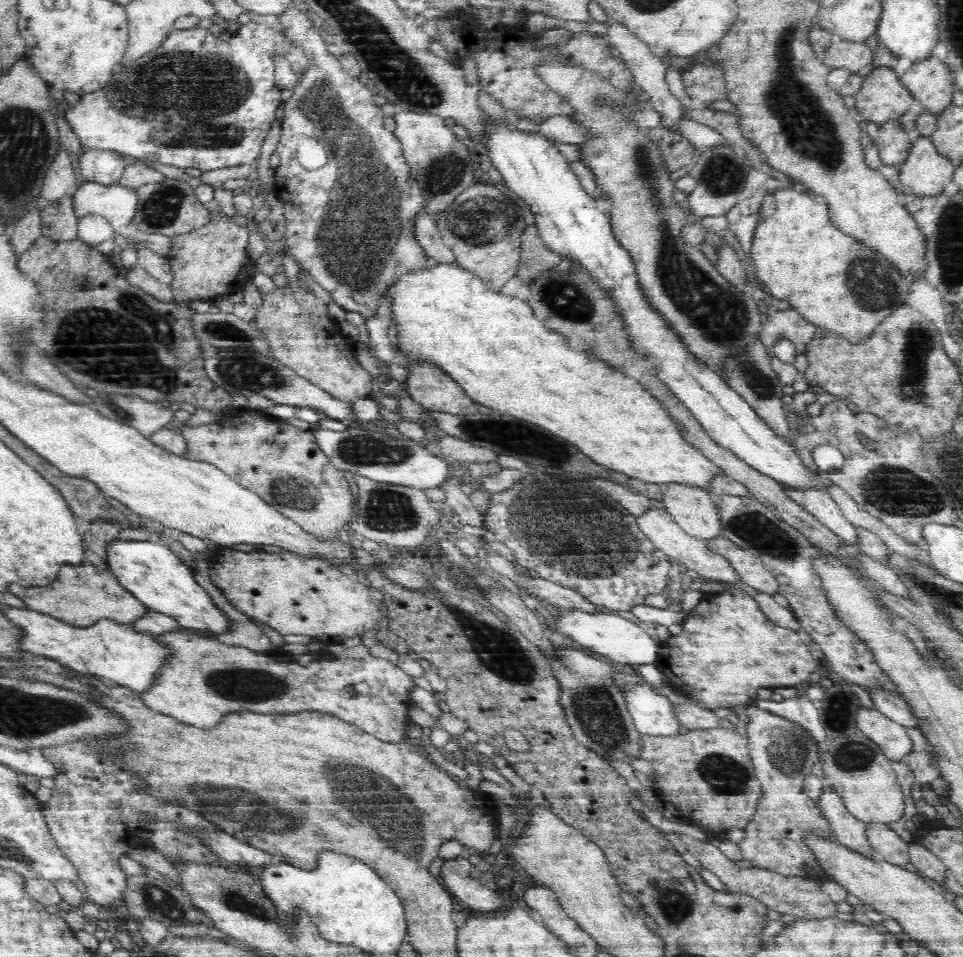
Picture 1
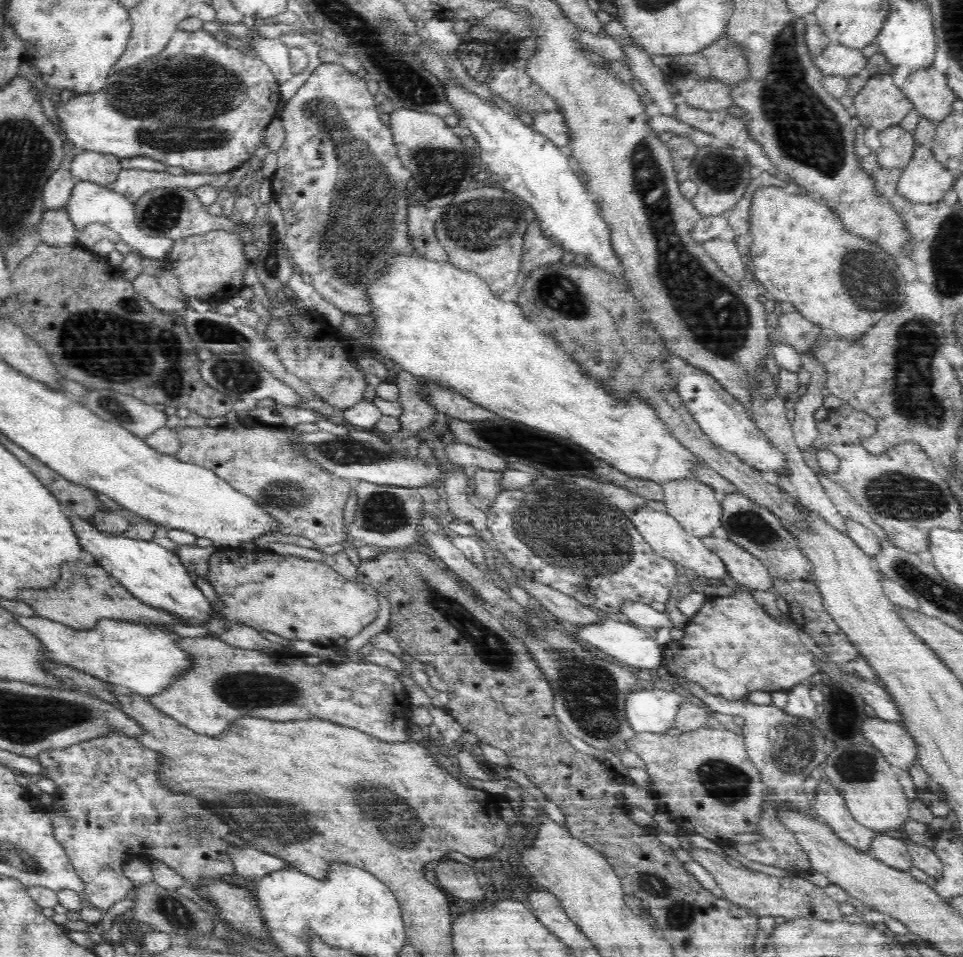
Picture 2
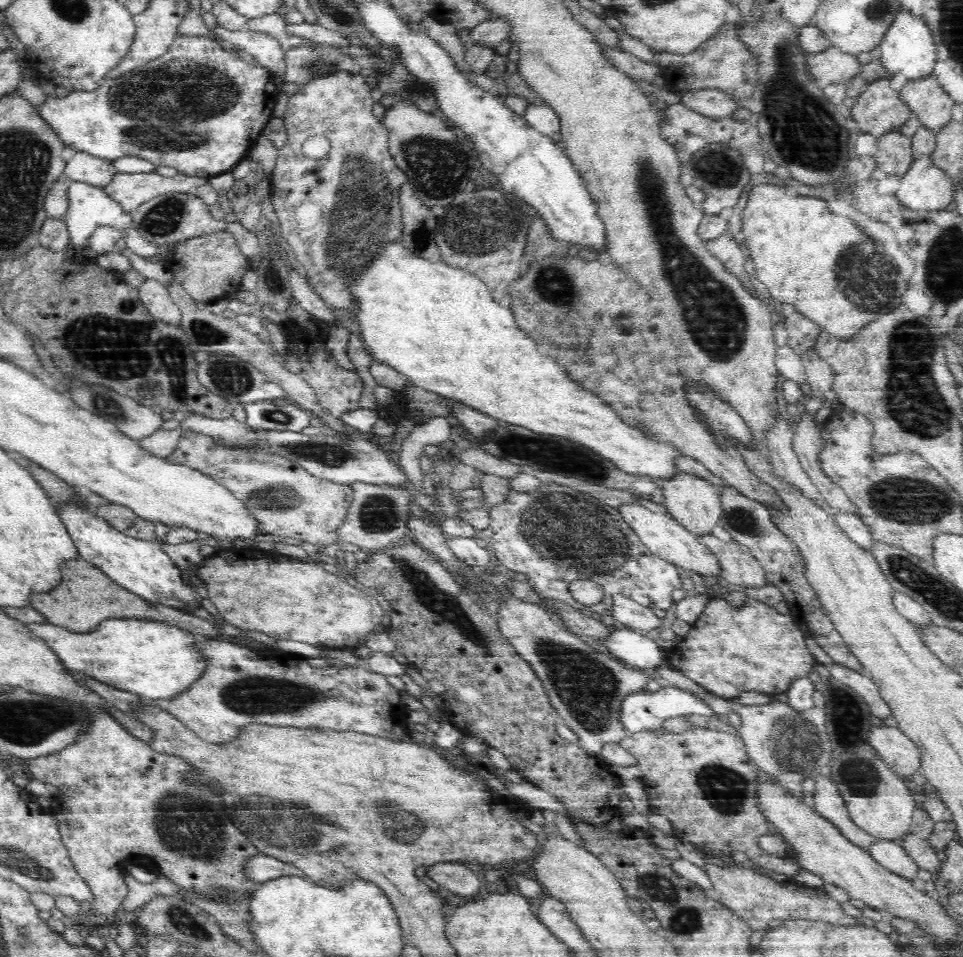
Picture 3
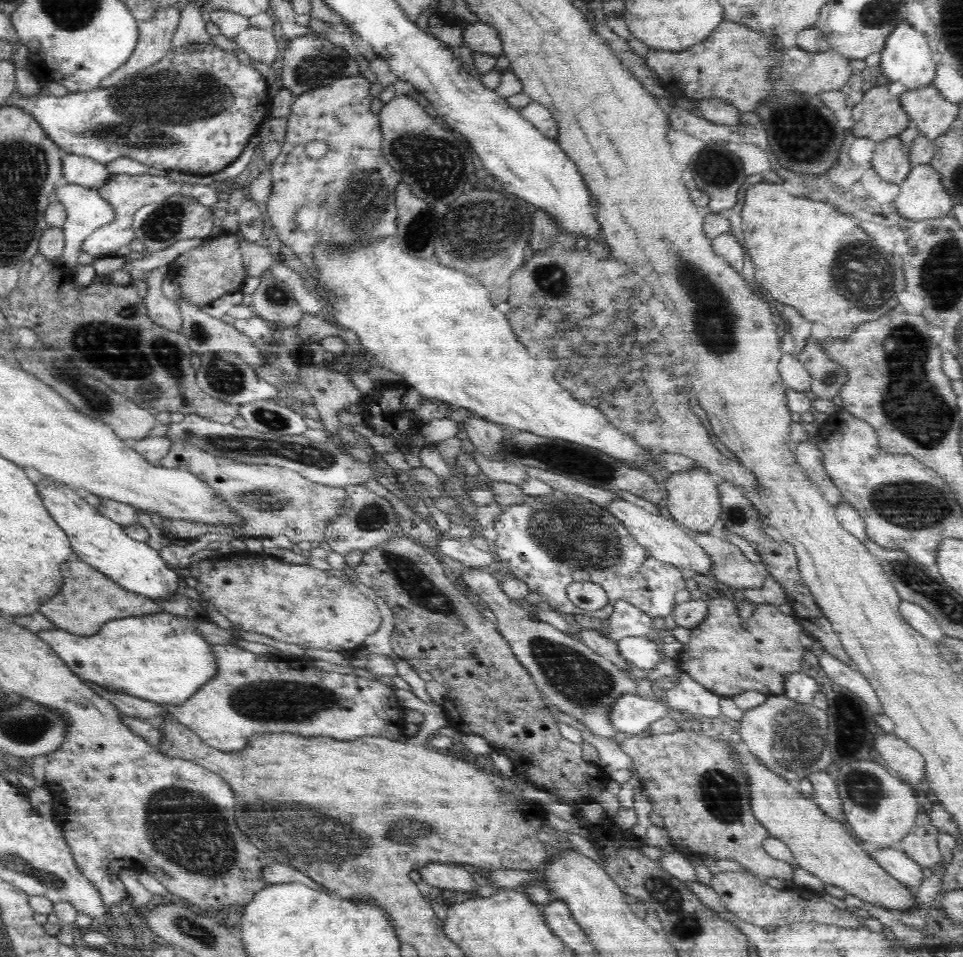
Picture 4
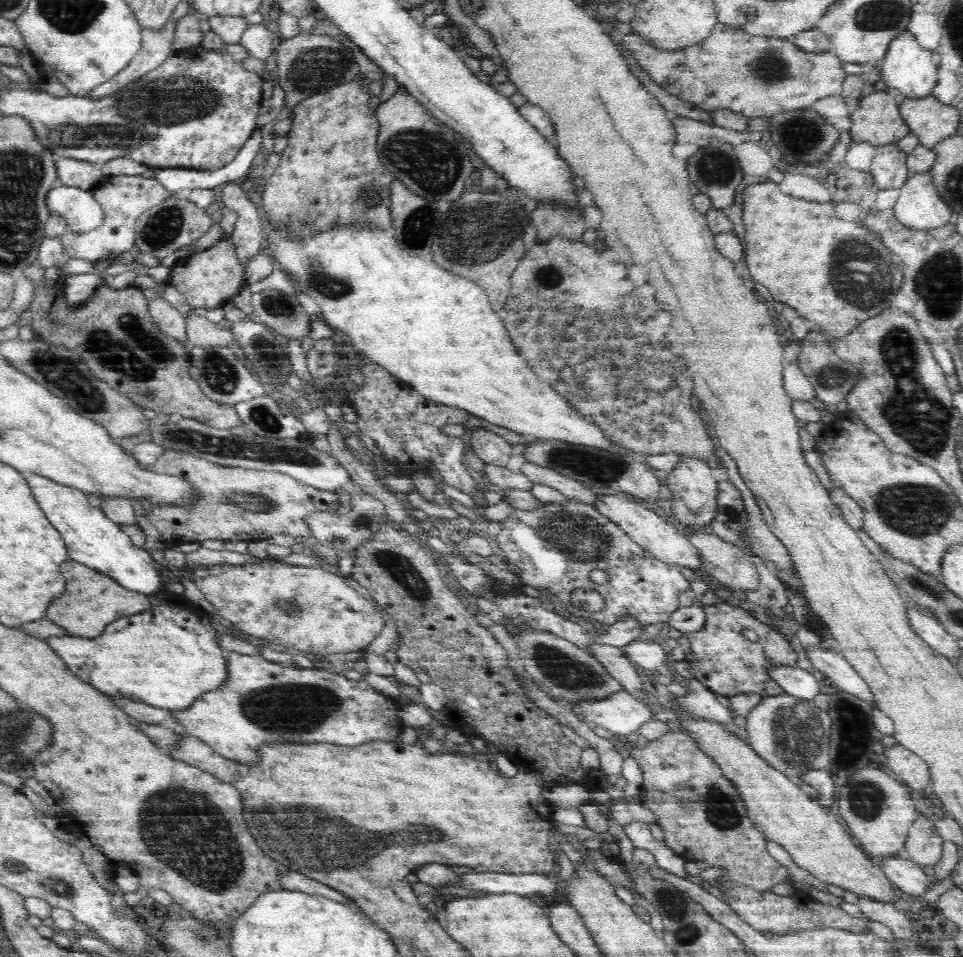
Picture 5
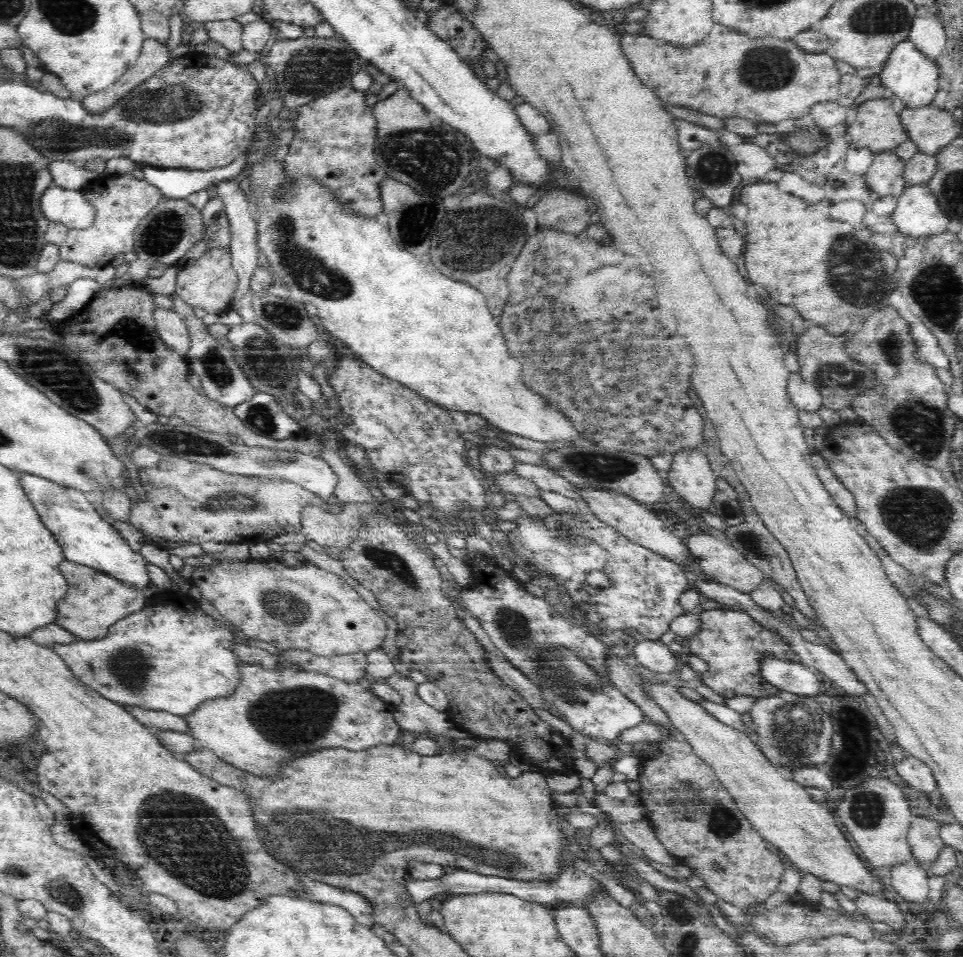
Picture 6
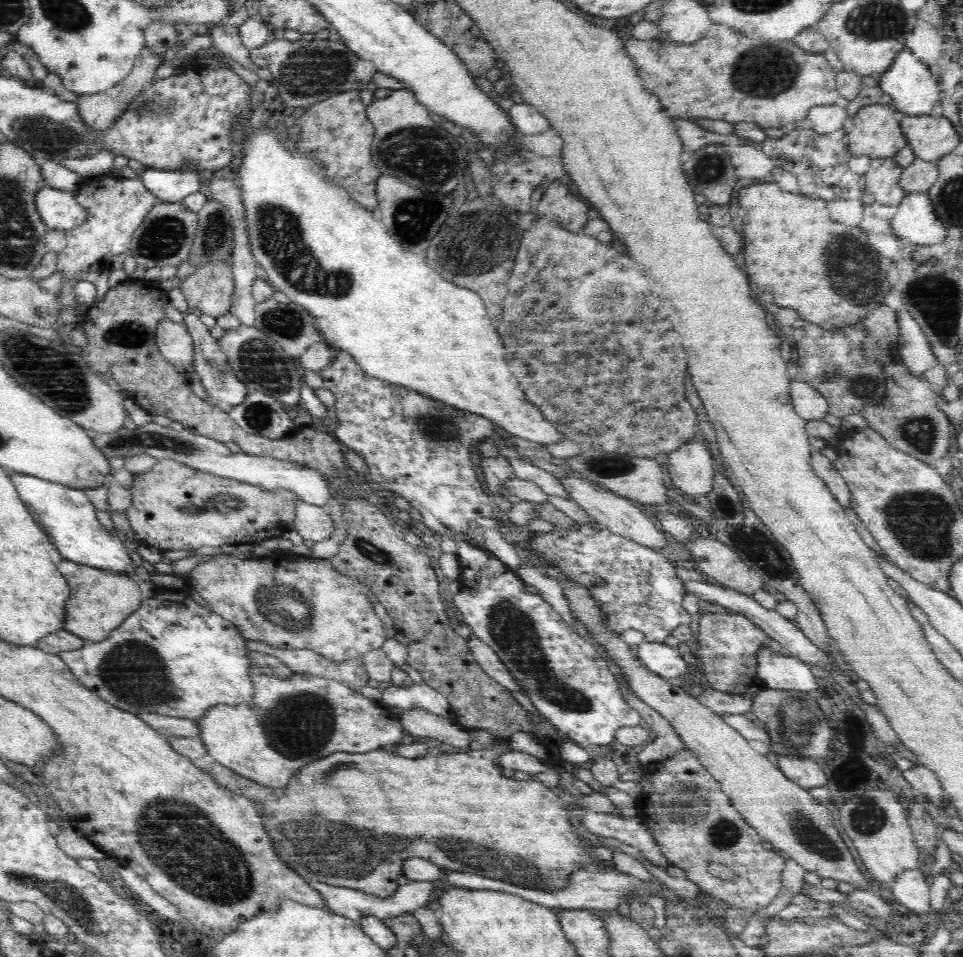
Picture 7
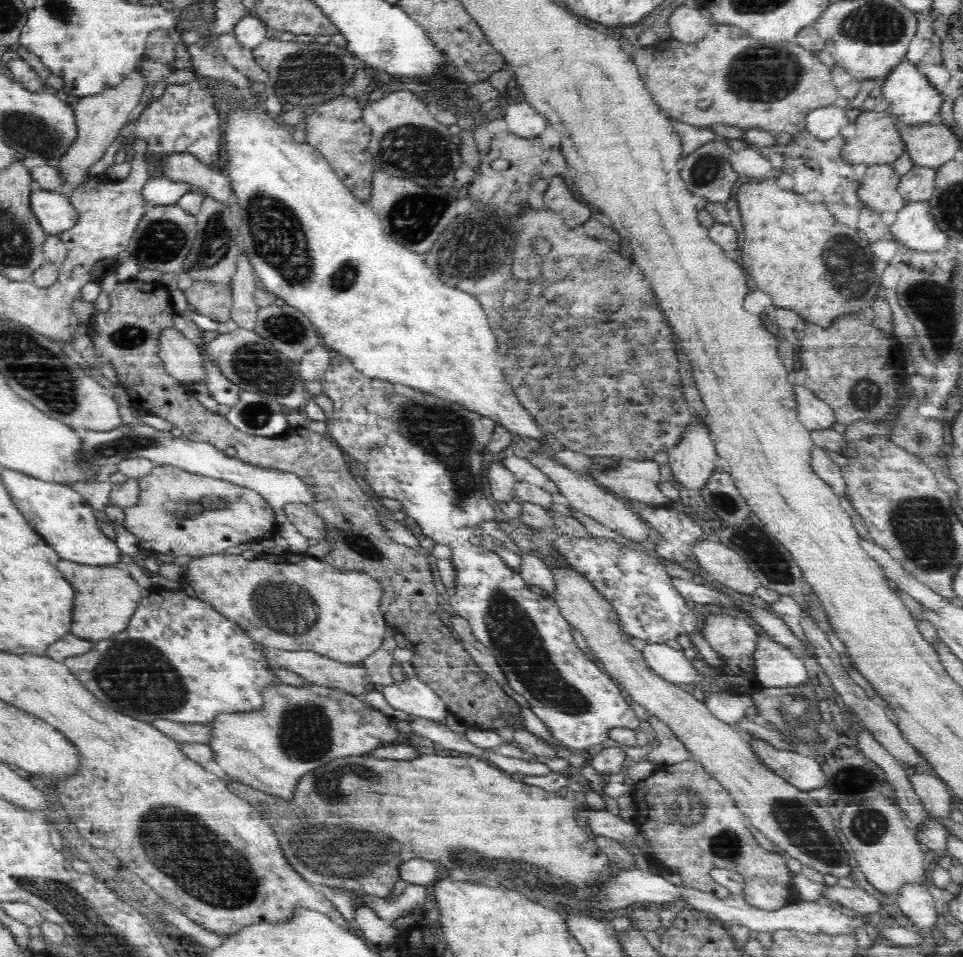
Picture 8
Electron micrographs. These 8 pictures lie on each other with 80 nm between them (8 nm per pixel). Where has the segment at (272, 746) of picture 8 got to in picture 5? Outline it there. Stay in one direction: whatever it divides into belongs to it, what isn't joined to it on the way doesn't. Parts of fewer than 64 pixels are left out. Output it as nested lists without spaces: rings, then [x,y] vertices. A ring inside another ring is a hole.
[[[224,651],[225,682],[213,690],[205,691],[192,706],[174,710],[174,718],[182,724],[186,734],[195,735],[224,758],[252,758],[256,742],[268,742],[268,738],[296,738],[298,742],[330,742],[356,746],[370,739],[399,741],[402,726],[396,718],[396,704],[384,691],[366,684],[363,679],[354,681],[319,668],[284,668],[260,655],[248,655],[238,651]]]

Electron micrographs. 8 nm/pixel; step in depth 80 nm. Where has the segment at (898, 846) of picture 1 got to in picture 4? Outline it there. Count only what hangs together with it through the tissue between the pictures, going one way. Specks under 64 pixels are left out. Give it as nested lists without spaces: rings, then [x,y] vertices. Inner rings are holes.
[[[880,846],[872,853],[874,860],[904,886],[917,888],[925,879],[922,867],[904,851],[895,846]]]

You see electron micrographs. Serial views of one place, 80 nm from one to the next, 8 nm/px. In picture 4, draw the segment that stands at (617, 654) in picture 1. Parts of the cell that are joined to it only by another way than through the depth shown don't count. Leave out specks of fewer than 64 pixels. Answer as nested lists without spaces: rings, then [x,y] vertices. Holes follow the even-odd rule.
[[[629,635],[620,638],[617,643],[620,655],[638,668],[654,669],[662,664],[664,654],[655,635]]]

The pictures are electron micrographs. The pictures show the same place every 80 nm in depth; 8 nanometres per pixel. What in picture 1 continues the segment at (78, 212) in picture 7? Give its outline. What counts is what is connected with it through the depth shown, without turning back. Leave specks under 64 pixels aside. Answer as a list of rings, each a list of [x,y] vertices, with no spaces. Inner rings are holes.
[[[86,181],[80,186],[73,189],[74,192],[74,207],[76,218],[84,218],[88,214],[102,215],[110,224],[111,227],[131,242],[137,242],[139,246],[145,246],[148,250],[153,250],[156,254],[167,258],[173,245],[173,239],[169,236],[164,236],[160,232],[156,234],[148,234],[140,231],[133,224],[133,218],[137,211],[138,192],[132,187],[123,186],[122,183],[113,183],[112,185],[104,185],[97,182]]]

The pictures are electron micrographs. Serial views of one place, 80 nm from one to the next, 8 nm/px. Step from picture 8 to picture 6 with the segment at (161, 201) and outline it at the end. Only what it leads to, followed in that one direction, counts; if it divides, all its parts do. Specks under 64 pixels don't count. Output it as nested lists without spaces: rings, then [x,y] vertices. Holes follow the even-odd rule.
[[[246,153],[234,162],[212,170],[162,168],[142,165],[144,179],[152,183],[165,198],[185,199],[189,194],[234,179],[246,166]]]

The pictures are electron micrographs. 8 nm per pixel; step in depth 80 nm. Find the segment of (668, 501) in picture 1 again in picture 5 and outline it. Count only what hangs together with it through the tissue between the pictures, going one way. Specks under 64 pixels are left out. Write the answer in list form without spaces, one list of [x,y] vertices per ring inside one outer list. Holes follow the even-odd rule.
[[[680,455],[680,463],[666,478],[674,502],[672,505],[673,521],[678,527],[694,527],[699,530],[709,526],[716,519],[718,512],[718,482],[713,477],[713,468],[698,458],[690,458]]]

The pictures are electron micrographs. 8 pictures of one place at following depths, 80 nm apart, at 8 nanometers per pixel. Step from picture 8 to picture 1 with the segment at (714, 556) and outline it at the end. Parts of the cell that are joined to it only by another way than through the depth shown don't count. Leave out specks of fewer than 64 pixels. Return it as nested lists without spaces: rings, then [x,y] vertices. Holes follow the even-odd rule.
[[[714,538],[706,541],[716,554],[721,554],[731,562],[739,573],[739,578],[756,591],[774,596],[779,589],[778,581],[772,576],[764,563],[748,551],[736,546],[732,541],[724,538]]]

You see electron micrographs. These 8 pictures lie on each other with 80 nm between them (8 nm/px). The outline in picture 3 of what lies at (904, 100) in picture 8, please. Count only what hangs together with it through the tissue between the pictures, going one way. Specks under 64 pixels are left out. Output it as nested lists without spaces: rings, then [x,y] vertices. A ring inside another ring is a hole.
[[[904,8],[897,12],[896,19],[889,24],[879,47],[884,68],[892,75],[902,72],[908,81],[933,74],[939,56],[930,26],[926,24],[924,18],[916,18]]]

